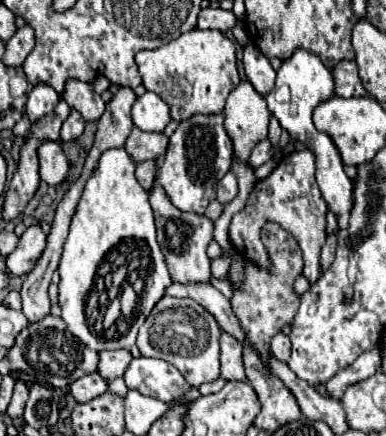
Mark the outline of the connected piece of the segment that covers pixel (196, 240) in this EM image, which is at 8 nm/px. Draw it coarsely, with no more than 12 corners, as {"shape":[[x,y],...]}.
{"shape":[[148,191],[172,281],[208,281],[214,223]]}

